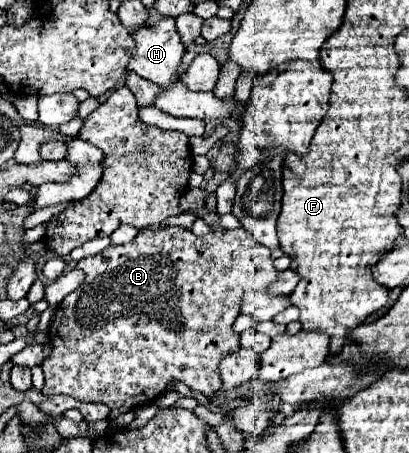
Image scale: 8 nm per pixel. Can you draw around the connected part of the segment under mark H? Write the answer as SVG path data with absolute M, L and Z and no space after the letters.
M163 18L155 26L141 28L139 34L133 34L133 40L135 40L135 56L129 64L129 70L133 70L141 78L147 78L147 80L151 80L163 88L181 80L181 74L177 74L177 68L183 60L185 46L183 46L181 36L175 28L175 18Z

